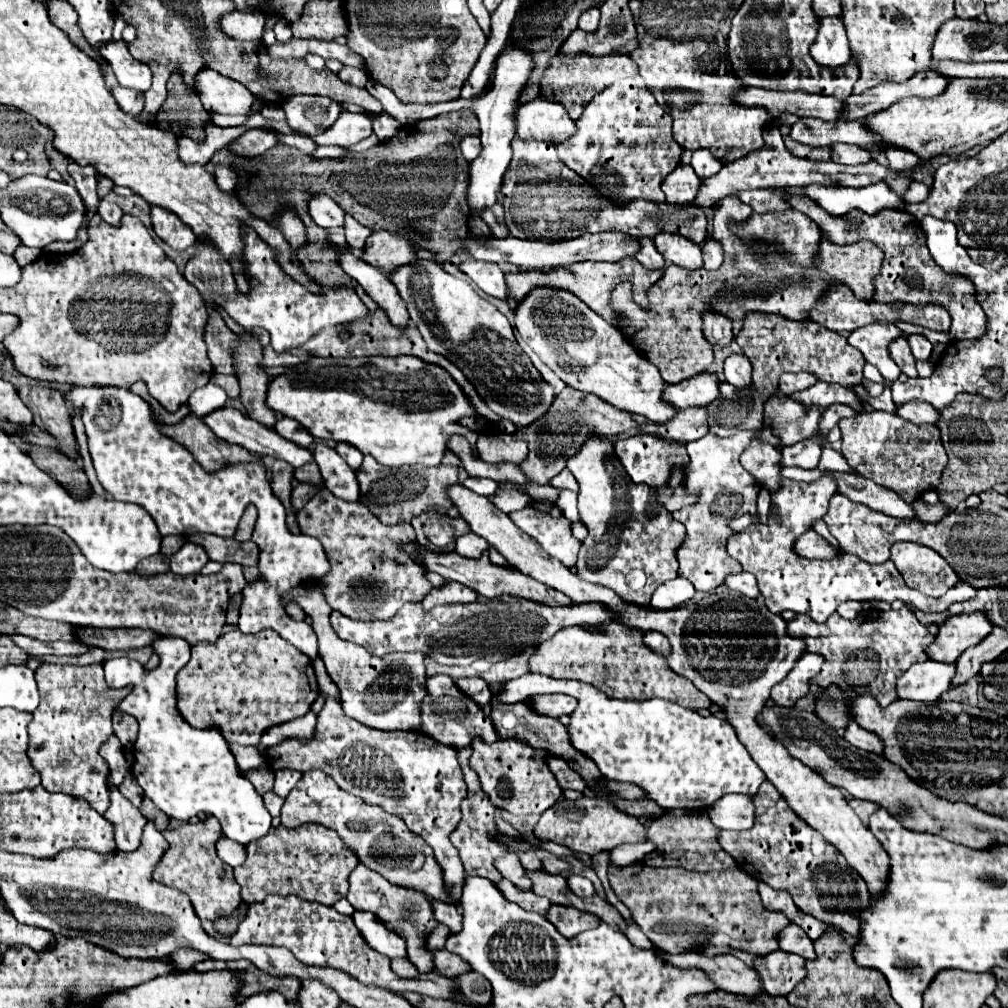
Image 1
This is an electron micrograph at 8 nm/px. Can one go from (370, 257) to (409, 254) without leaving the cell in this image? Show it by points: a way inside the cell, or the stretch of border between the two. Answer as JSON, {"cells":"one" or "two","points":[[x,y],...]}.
{"cells":"one","points":[[390,256]]}

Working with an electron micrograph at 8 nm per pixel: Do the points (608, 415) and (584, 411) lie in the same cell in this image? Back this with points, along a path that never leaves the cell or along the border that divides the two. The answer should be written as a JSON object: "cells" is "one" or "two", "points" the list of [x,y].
{"cells":"one","points":[[599,408],[586,408]]}

